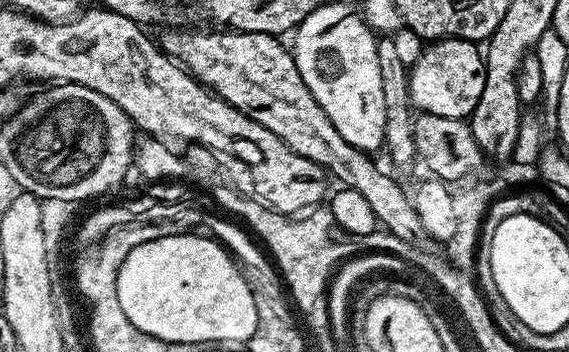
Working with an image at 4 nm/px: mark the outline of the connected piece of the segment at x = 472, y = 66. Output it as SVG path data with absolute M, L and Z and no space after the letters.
M442 38L430 41L422 49L419 60L408 71L408 75L409 100L418 111L468 119L475 104L479 104L479 96L483 96L485 59L474 43L462 38Z

